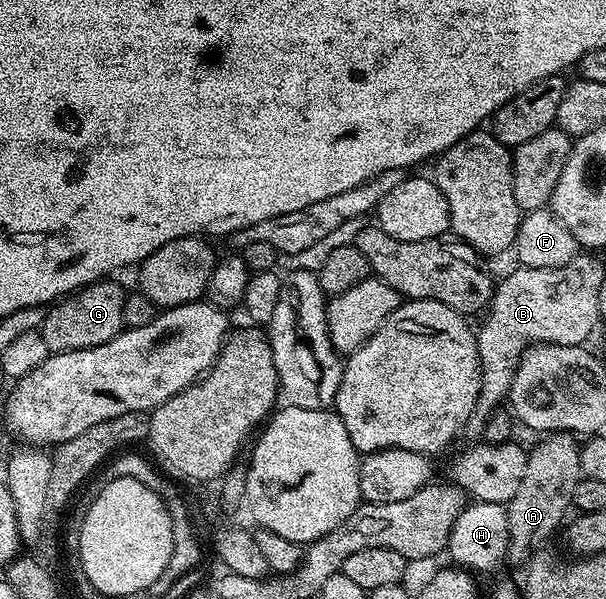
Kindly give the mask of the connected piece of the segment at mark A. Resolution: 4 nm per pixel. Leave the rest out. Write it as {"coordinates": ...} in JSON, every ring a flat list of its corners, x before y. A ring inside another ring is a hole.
{"coordinates":[[551,431,544,437,547,437,544,441,537,442,532,449,530,447,521,487,517,487,517,495,513,495,513,499,506,504,509,519,507,561,511,563,530,561,558,531,559,524,561,529,568,520,567,509,572,508,573,490,583,476,579,458,580,442,575,442,571,438,574,436,567,431]]}

